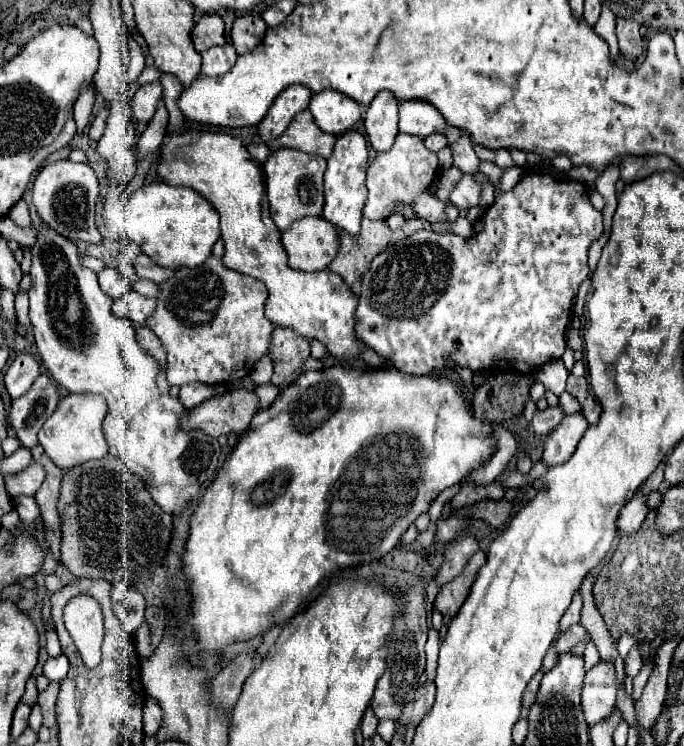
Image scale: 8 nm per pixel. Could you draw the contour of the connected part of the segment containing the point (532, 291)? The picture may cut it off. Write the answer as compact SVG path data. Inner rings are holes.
M525 174L519 184L507 192L505 196L499 196L493 206L487 208L483 220L481 220L481 232L471 236L471 238L463 238L463 236L455 236L455 234L437 234L433 230L419 230L413 236L407 236L399 242L389 244L369 266L367 274L363 276L363 284L361 284L361 296L359 296L359 306L357 306L357 326L355 332L357 336L369 346L373 348L377 354L381 354L383 358L391 360L391 364L407 374L413 376L439 376L445 370L449 370L449 362L459 366L459 368L469 368L473 372L477 370L491 370L491 372L507 372L507 370L515 370L521 374L529 374L535 368L551 362L551 360L559 360L563 358L563 352L567 348L565 344L565 332L569 326L569 316L571 316L571 306L573 306L573 298L581 286L581 282L585 282L589 278L589 266L587 266L587 250L589 246L599 240L603 236L605 228L603 228L603 218L601 212L595 210L589 202L589 190L585 184L577 182L577 180L557 180L549 174Z

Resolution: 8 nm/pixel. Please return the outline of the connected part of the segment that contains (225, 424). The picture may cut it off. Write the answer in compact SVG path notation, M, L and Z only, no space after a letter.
M233 390L205 400L181 418L183 430L203 430L207 436L245 432L257 410L257 396L247 390Z

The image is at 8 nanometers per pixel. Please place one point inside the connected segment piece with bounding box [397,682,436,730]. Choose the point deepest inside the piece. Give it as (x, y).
(413, 713)

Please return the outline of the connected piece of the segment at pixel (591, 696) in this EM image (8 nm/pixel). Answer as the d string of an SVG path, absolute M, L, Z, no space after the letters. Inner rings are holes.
M601 660L595 668L591 668L585 676L581 704L585 710L585 720L589 726L597 724L601 718L609 716L617 704L619 680L615 674L615 666L611 662Z

